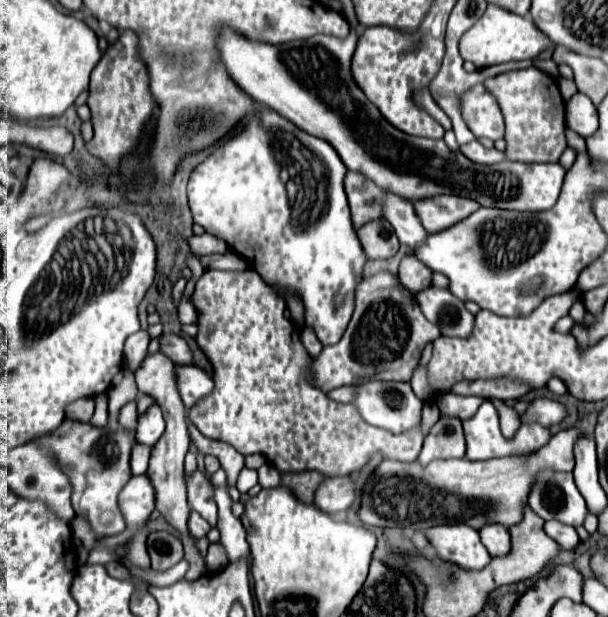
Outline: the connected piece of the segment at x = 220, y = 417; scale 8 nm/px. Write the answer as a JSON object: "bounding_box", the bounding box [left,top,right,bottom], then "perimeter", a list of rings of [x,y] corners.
{"bounding_box":[190,269,424,477],"perimeter":[[[206,269],[196,281],[194,305],[200,313],[198,319],[198,345],[214,365],[214,391],[198,401],[190,409],[190,421],[210,439],[232,445],[242,455],[262,453],[282,473],[294,471],[320,471],[328,477],[358,473],[374,455],[394,461],[416,461],[424,443],[424,431],[418,423],[414,429],[392,435],[386,429],[368,425],[356,411],[354,405],[336,403],[326,397],[318,387],[306,383],[306,367],[310,355],[300,343],[300,331],[294,329],[292,321],[284,317],[286,301],[254,271],[220,271]]]}

